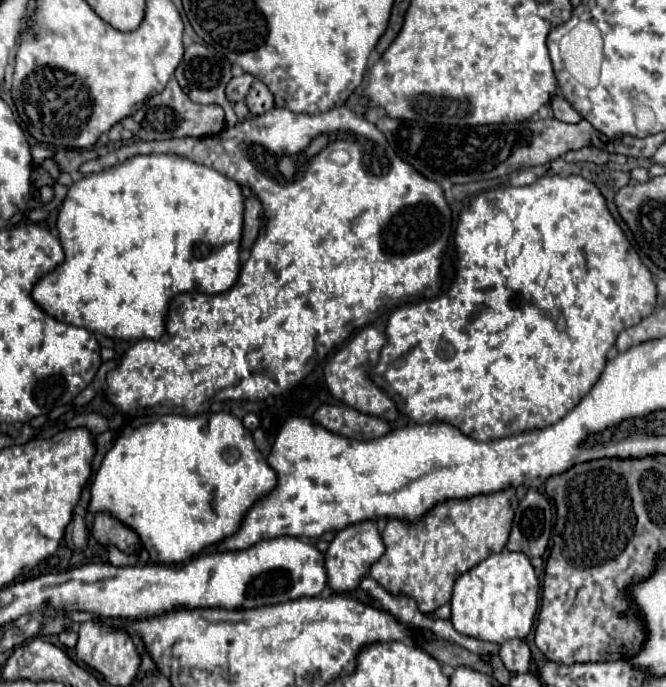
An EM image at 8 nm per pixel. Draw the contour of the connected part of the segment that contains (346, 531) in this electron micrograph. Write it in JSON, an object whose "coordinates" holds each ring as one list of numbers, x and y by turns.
{"coordinates":[[368,519,368,521,360,521,354,525,344,527,342,531,336,533,334,541,330,543,328,551,326,551,326,571,328,571,328,585,342,593,342,591,350,591,354,589,360,579,368,573,370,565,380,559,380,555,384,553,384,543,378,531,378,521,376,519]]}

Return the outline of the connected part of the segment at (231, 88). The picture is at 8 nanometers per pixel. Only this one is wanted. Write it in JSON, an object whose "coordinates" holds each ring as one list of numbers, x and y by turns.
{"coordinates":[[244,73,244,75,240,75,240,77,234,77,234,79,228,83,228,87,226,87,228,101,230,101,230,103,242,101,242,99,246,97,246,93,250,91,252,81,254,81,254,77,248,75,248,73]]}

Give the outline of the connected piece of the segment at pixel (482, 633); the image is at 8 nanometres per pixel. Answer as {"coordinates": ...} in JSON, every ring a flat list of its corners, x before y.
{"coordinates":[[506,549,492,553,456,579,450,599,450,619,456,631,476,639,494,641,500,645,510,639,526,639,532,631,534,613,539,607,538,587,538,577,526,555]]}

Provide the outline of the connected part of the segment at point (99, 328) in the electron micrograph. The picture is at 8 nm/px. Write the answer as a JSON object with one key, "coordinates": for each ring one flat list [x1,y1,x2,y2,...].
{"coordinates":[[134,155,100,173,84,175,68,189,60,209,58,237,66,259,36,283,32,299,50,317,86,327,92,333,124,341,160,339,166,331,164,319,172,297,192,291,194,285,210,289,210,295,224,293,236,283,240,271,242,213,244,197,234,179,178,155]]}

